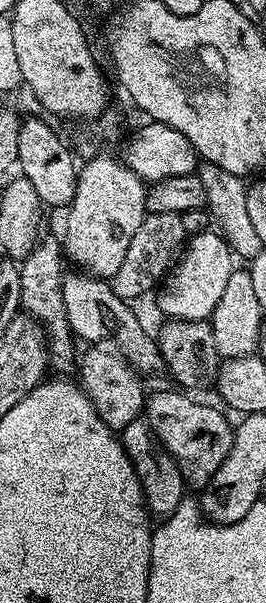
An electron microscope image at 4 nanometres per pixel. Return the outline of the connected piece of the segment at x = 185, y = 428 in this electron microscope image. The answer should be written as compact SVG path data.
M182 389L159 390L145 402L145 417L155 438L173 456L181 468L183 480L191 488L202 488L209 484L210 478L220 468L222 461L229 456L234 442L232 423L219 410L198 402L195 396Z

